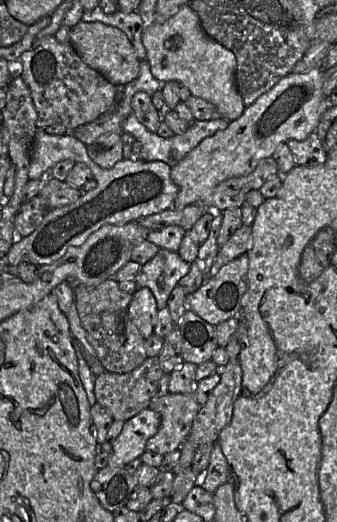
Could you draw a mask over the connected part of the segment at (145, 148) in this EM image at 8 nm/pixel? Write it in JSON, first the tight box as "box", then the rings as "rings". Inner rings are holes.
{"box":[123,113,229,167],"rings":[[[131,113],[123,122],[123,132],[129,133],[142,143],[140,154],[131,154],[130,159],[142,161],[162,161],[174,167],[200,142],[214,135],[219,130],[227,128],[229,121],[220,118],[212,120],[193,120],[188,129],[170,138],[160,137],[157,133],[149,131],[139,122],[134,113]]]}

